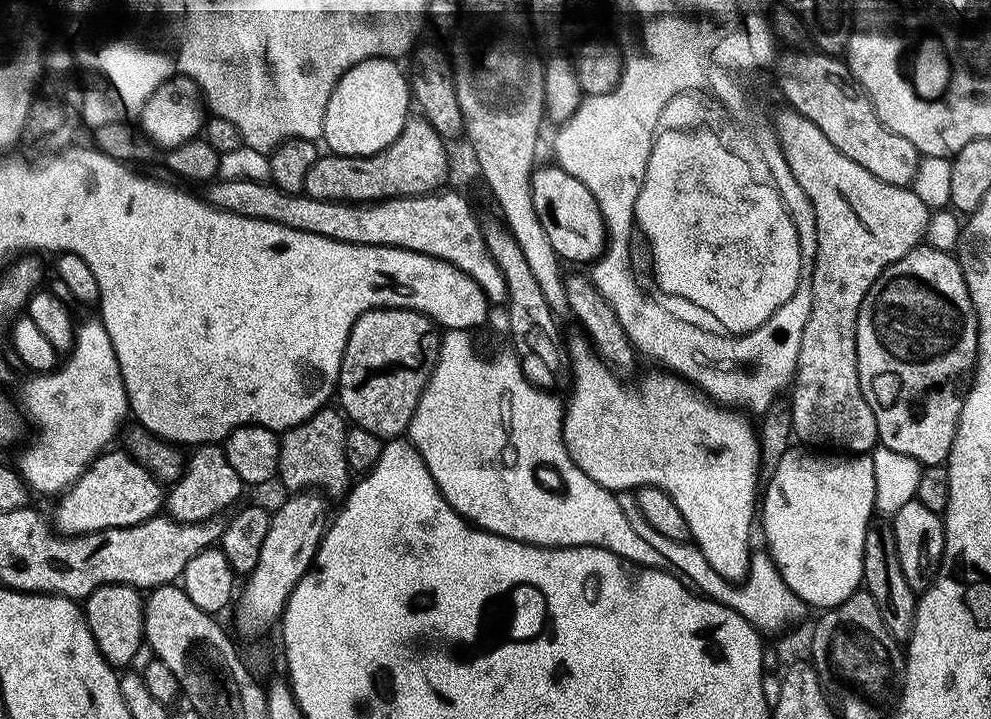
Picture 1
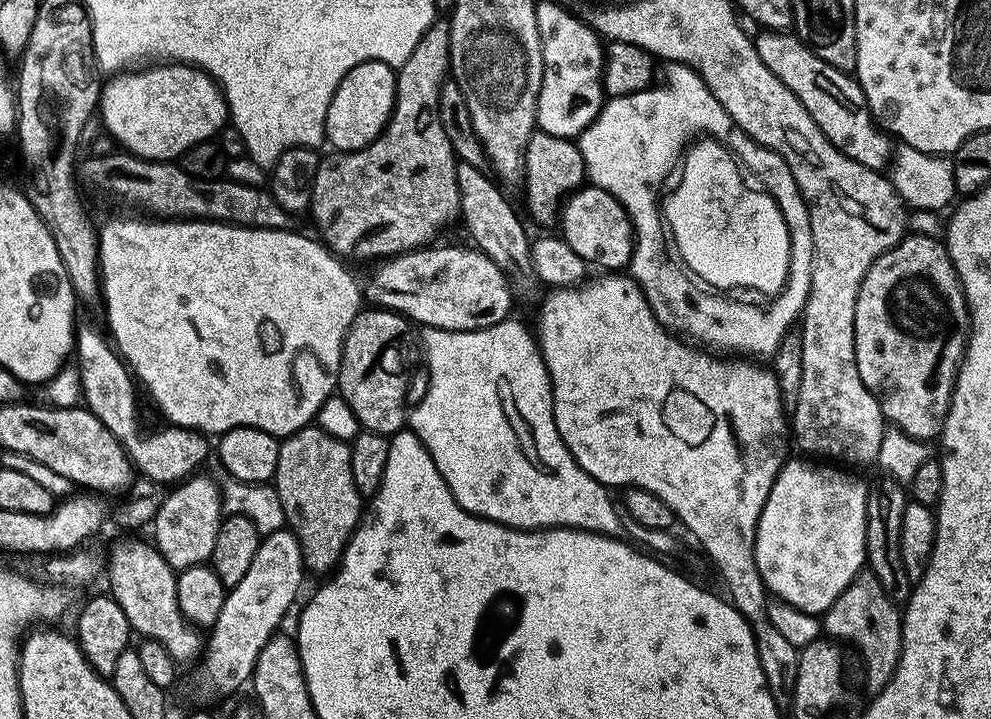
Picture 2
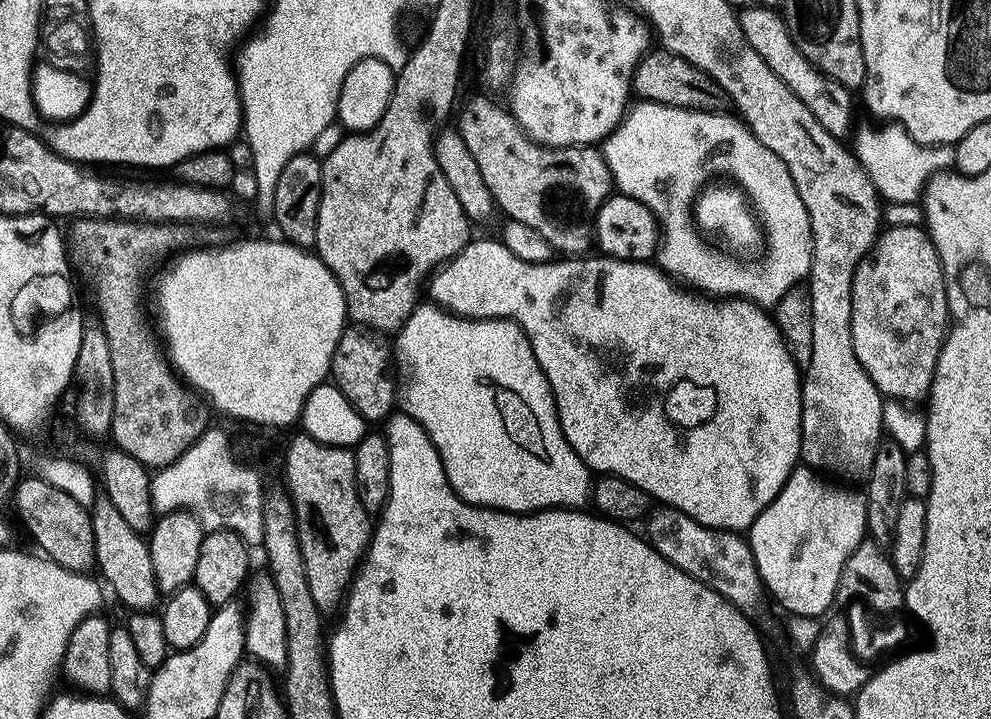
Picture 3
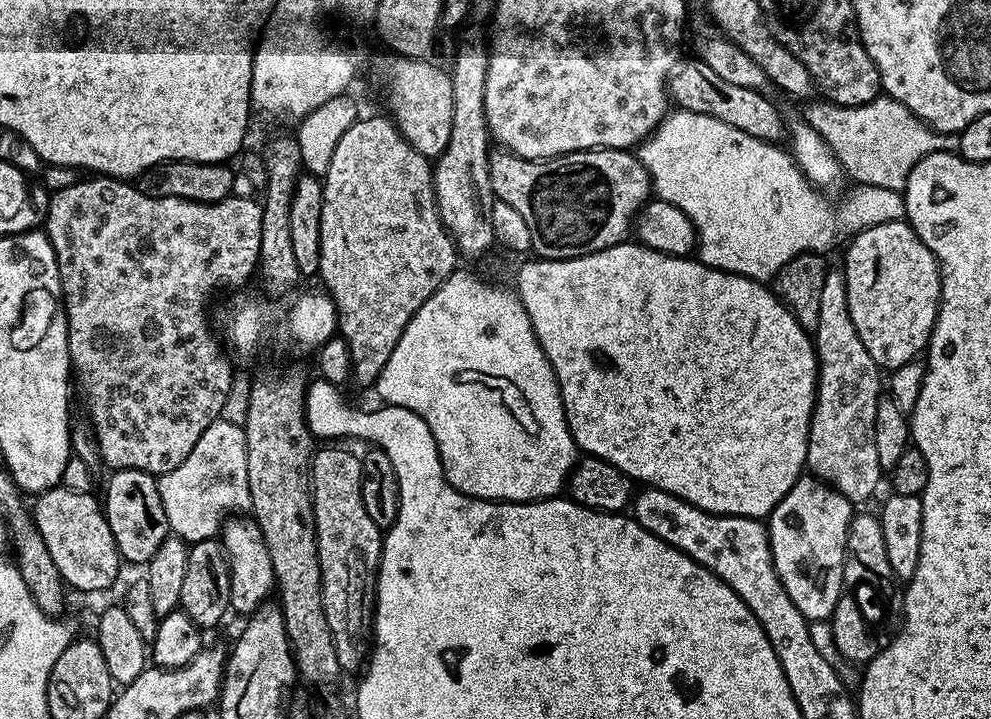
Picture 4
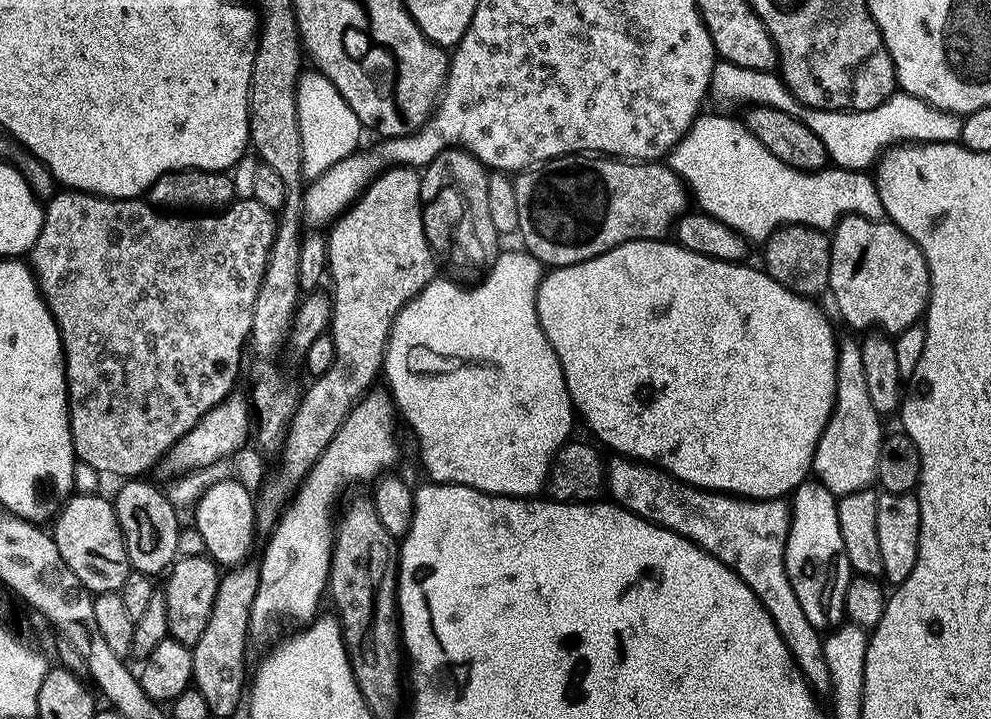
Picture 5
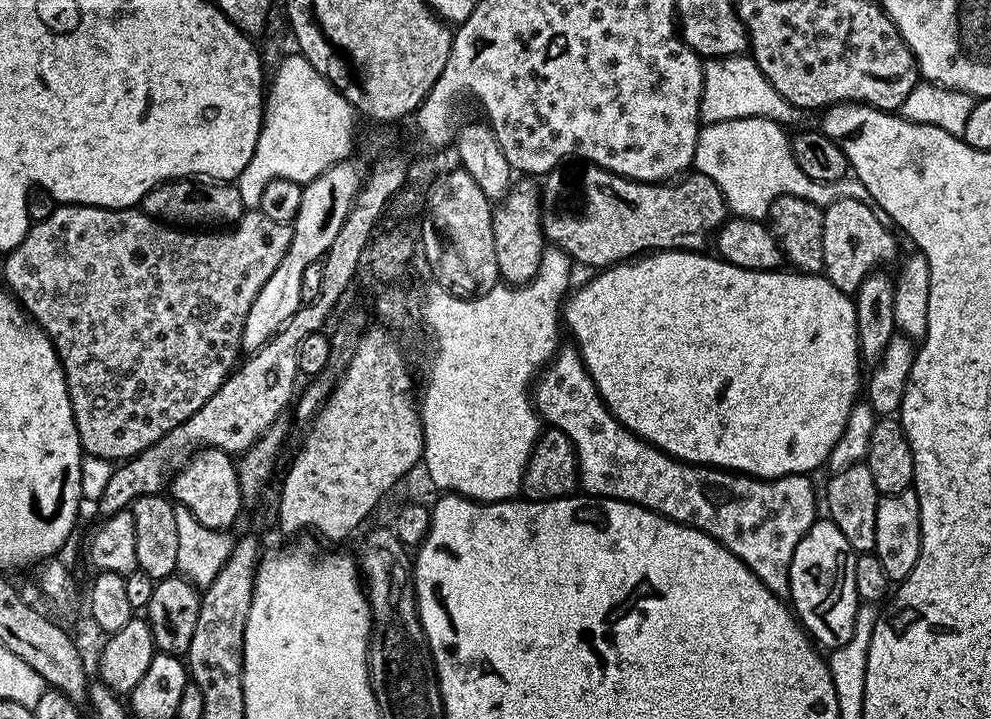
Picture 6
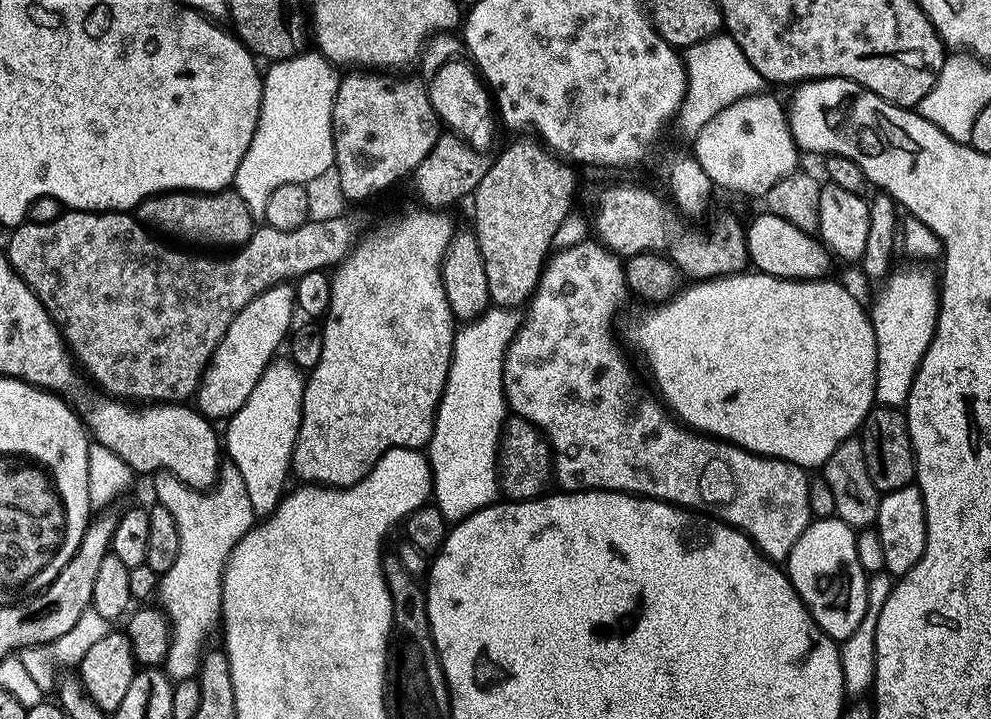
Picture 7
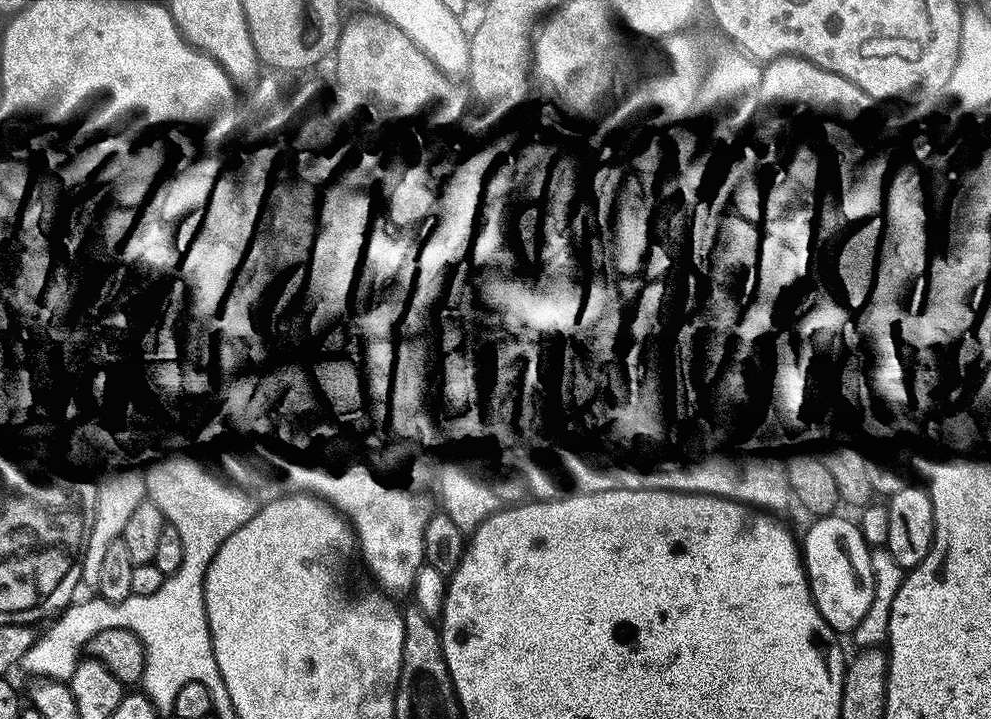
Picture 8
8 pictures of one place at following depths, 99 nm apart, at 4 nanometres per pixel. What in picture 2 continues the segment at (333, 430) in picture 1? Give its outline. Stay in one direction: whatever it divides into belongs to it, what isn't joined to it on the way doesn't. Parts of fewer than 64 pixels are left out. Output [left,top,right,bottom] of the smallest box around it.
[274,426,362,574]

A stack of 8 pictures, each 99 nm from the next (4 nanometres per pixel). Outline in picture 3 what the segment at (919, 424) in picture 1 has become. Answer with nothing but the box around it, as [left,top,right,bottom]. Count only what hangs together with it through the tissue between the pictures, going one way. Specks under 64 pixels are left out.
[852,226,950,402]

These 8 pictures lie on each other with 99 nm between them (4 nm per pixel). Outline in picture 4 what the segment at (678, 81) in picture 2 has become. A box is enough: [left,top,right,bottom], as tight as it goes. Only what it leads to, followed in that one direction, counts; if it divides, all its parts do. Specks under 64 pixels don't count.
[638,110,840,282]

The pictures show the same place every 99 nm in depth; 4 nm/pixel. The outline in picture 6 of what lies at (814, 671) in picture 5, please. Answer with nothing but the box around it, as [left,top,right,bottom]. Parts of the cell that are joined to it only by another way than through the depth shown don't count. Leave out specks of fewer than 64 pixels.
[534,347,818,597]

